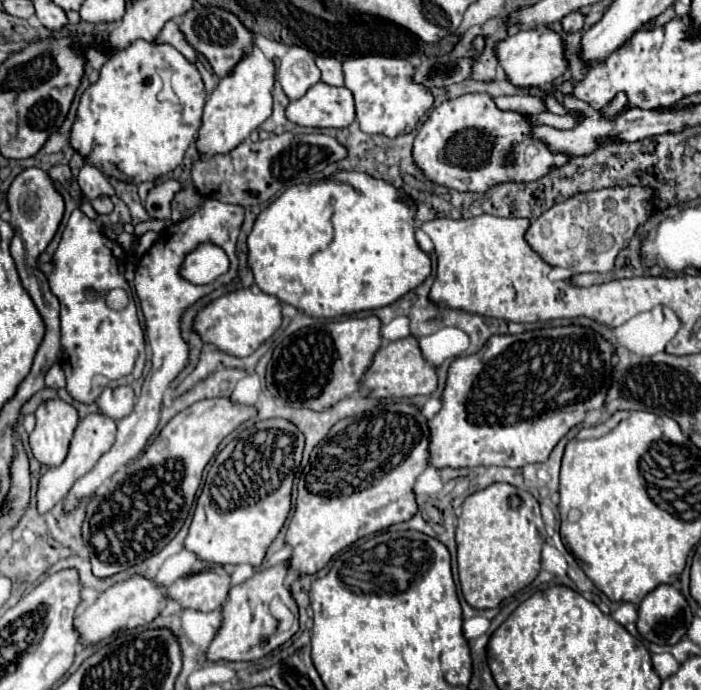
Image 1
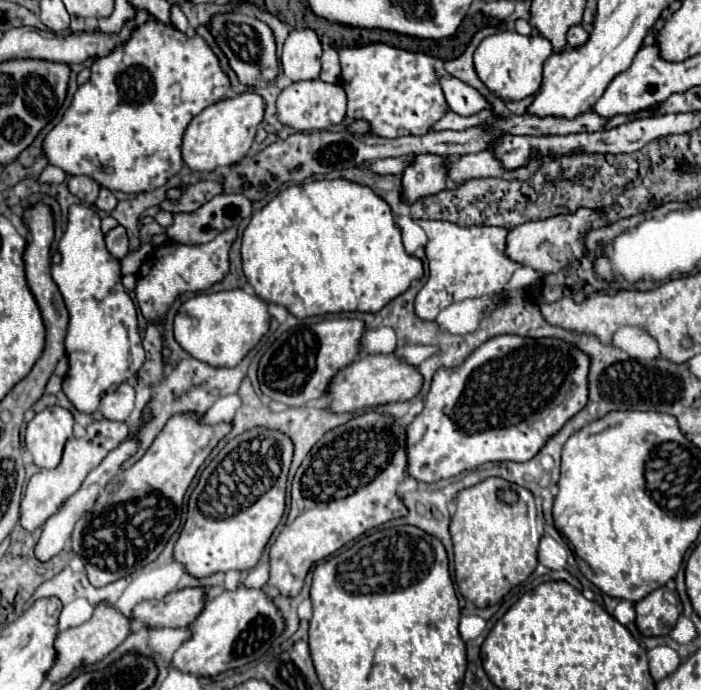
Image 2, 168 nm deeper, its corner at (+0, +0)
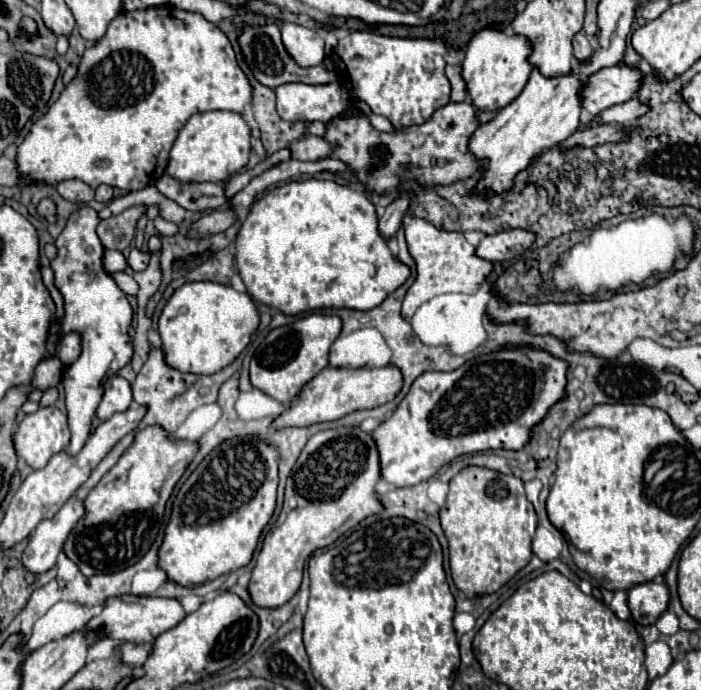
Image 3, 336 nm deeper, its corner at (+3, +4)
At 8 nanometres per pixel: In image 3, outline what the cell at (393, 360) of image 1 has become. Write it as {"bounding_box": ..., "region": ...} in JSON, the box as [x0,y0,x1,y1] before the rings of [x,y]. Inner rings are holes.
{"bounding_box":[273,365,401,429],"region":[[[393,365],[379,367],[379,369],[333,369],[327,367],[317,373],[309,383],[303,385],[299,395],[291,401],[291,405],[273,419],[275,429],[283,427],[309,427],[323,421],[337,421],[347,413],[359,409],[373,409],[387,401],[391,401],[399,393],[401,373]]]}

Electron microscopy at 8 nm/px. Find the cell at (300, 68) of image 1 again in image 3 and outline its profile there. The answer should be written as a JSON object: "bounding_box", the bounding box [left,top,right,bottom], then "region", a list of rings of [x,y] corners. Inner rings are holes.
{"bounding_box":[281,23,325,67],"region":[[[283,23],[281,35],[283,35],[285,49],[291,53],[291,57],[299,65],[311,67],[311,65],[323,63],[323,59],[325,59],[323,45],[325,43],[323,43],[321,33],[317,33],[309,27],[301,27],[297,23]]]}

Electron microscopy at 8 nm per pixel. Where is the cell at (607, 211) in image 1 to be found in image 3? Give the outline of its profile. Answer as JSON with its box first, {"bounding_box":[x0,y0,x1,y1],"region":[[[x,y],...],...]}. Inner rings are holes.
{"bounding_box":[475,229,535,263],"region":[[[511,229],[511,233],[495,233],[481,239],[481,243],[475,247],[475,255],[493,263],[515,259],[531,247],[533,239],[535,237],[523,229]]]}

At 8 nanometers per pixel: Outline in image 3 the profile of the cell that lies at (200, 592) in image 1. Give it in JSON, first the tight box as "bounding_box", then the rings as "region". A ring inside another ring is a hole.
{"bounding_box":[85,595,185,643],"region":[[[119,595],[109,597],[103,603],[103,611],[89,619],[85,629],[87,631],[103,631],[105,637],[121,641],[121,643],[153,643],[155,637],[161,633],[173,629],[181,619],[185,617],[185,611],[177,599],[163,599],[163,597],[135,597],[135,595]]]}

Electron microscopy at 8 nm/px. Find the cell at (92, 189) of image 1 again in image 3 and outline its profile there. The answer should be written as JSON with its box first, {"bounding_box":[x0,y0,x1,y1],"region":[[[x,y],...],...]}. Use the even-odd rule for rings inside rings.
{"bounding_box":[57,179,93,203],"region":[[[71,179],[71,181],[61,181],[57,185],[57,193],[73,203],[89,203],[93,199],[93,189],[89,185],[85,185],[83,181]]]}

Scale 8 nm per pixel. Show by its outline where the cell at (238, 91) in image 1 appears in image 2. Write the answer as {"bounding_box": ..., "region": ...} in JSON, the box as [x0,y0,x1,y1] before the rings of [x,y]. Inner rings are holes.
{"bounding_box":[182,91,264,171],"region":[[[252,91],[240,93],[236,97],[222,99],[210,107],[206,107],[200,115],[196,115],[184,135],[182,157],[184,163],[192,171],[214,171],[216,167],[230,167],[246,157],[250,145],[254,141],[256,129],[264,117],[264,99]]]}

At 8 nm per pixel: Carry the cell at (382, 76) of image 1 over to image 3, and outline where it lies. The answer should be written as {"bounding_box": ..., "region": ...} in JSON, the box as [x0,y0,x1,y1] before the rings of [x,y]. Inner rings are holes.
{"bounding_box":[335,31,451,129],"region":[[[351,31],[339,39],[335,53],[347,71],[349,93],[365,101],[373,113],[387,117],[395,129],[421,125],[439,105],[449,101],[451,89],[443,73],[447,55],[443,39],[401,39]]]}

